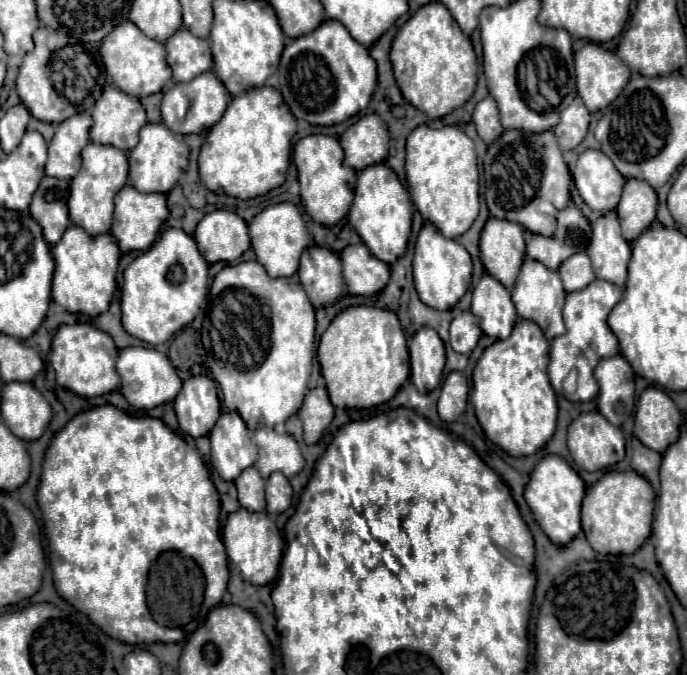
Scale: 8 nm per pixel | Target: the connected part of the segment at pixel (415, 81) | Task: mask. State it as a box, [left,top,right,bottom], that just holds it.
[390,2,476,118]

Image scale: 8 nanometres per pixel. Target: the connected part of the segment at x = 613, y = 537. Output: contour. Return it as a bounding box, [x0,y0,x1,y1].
[582,472,654,554]

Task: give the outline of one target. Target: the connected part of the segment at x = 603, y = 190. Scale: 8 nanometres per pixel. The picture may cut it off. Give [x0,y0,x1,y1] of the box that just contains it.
[574,150,626,212]

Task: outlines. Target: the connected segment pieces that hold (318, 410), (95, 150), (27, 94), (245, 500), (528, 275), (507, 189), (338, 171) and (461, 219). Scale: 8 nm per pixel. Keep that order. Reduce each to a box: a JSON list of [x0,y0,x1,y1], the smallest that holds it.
[[298,386,334,446],[68,142,128,234],[16,26,78,124],[236,466,266,510],[512,258,566,340],[484,130,572,236],[294,136,356,226],[406,124,480,238]]

